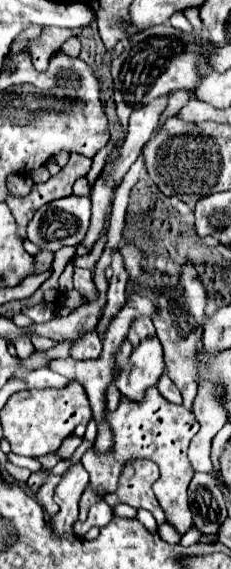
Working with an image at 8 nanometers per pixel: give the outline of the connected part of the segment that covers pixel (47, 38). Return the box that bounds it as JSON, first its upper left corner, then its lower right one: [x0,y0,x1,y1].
[29,27,72,72]

